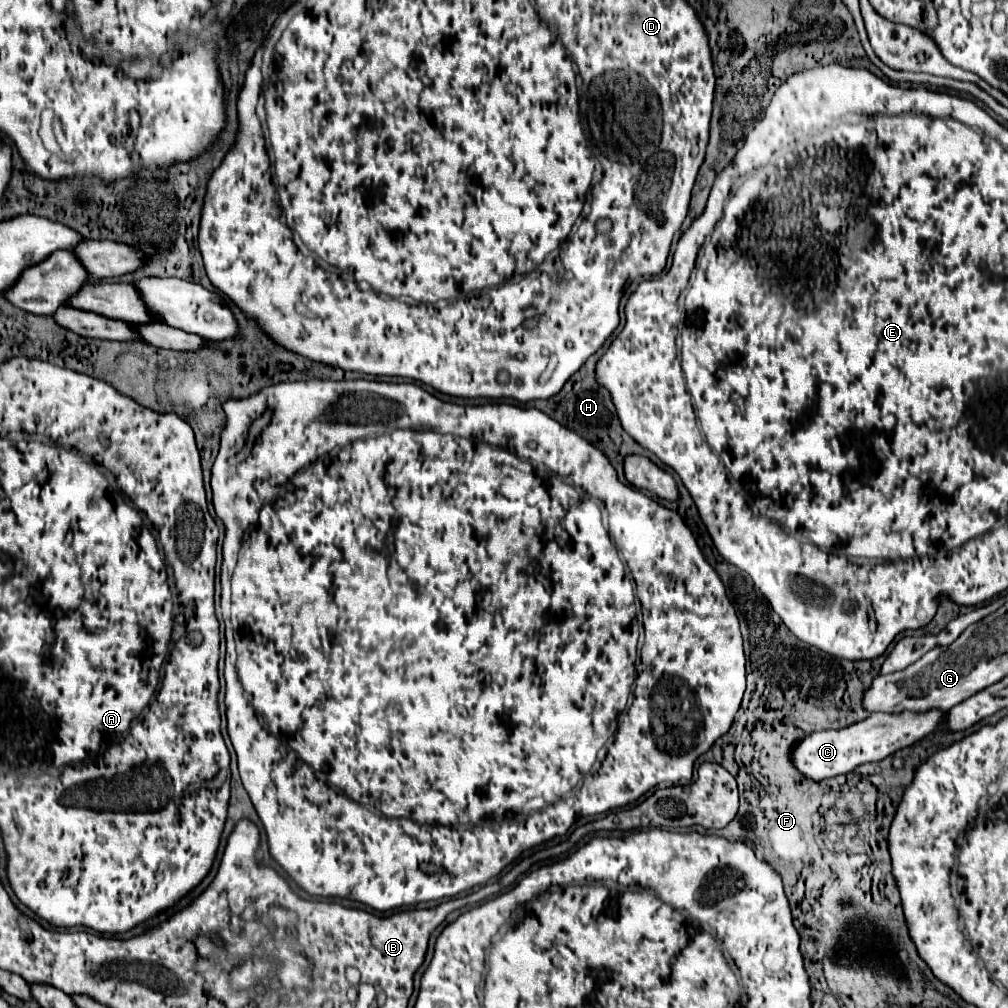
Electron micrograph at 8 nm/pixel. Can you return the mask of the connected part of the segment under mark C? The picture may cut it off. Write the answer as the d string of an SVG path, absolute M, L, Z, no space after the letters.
M931 708L929 712L907 712L907 710L897 714L875 712L869 718L849 728L815 732L809 738L801 740L793 748L793 762L799 768L799 772L811 780L823 780L823 778L833 778L837 774L847 774L861 764L881 762L883 758L895 754L897 750L907 748L913 742L925 738L927 734L935 732L941 726L945 716L947 712L939 708Z

